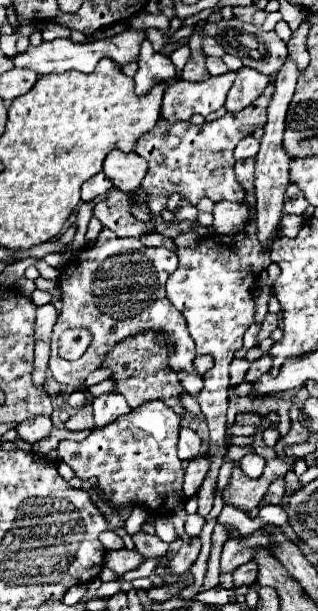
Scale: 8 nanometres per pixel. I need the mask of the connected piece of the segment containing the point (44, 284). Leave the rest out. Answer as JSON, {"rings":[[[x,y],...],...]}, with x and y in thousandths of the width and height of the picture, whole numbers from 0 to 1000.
{"rings":[[[119,453],[119,457],[113,457],[113,473],[151,476],[151,480],[164,480],[164,486],[189,489],[189,476],[182,476],[182,460],[170,460],[170,457],[138,457],[138,453]]]}

